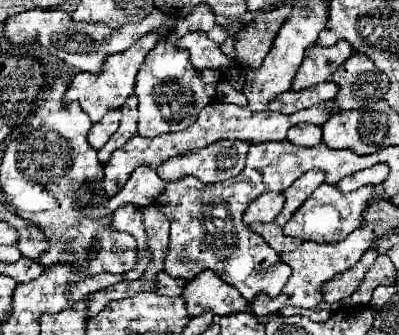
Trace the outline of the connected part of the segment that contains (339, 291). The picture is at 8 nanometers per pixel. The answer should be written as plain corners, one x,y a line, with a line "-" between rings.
369,249
353,269
345,271
343,275
335,275
335,277
323,287
323,299
325,299
327,303
335,303
335,301
341,301
341,299
353,295
353,293
357,291
357,287
361,285
361,281
363,281
363,277
365,277
365,271
367,271
369,267
373,267
377,255
379,255
379,253
377,253
375,249

